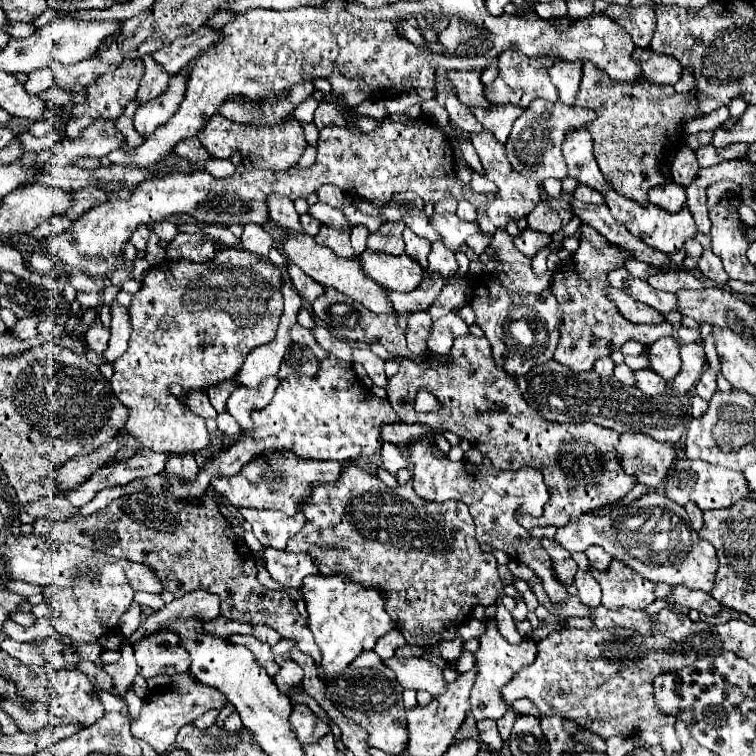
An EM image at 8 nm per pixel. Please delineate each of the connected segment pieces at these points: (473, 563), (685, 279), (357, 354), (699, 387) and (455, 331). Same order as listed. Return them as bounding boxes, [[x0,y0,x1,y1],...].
[[287,466,503,648],[647,270,705,292],[353,348,389,388],[695,358,721,400],[429,314,469,356]]

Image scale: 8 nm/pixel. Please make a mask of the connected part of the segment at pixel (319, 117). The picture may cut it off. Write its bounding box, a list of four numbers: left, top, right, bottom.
[313,102,347,130]

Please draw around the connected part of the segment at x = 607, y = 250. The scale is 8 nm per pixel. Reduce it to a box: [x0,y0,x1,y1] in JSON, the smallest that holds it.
[551,224,635,372]

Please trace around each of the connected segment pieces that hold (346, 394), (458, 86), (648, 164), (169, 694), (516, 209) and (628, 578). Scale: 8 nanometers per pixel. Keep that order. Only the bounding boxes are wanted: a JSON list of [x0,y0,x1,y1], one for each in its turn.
[[167,356,397,500],[447,70,491,108],[577,62,697,204],[131,674,225,754],[471,130,541,236],[591,560,655,610]]

